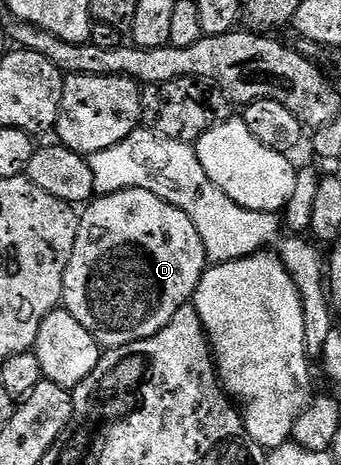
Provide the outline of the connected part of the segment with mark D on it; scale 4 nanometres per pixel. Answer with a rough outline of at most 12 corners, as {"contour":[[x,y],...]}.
{"contour":[[140,187],[79,215],[62,306],[103,349],[161,333],[209,266]]}

